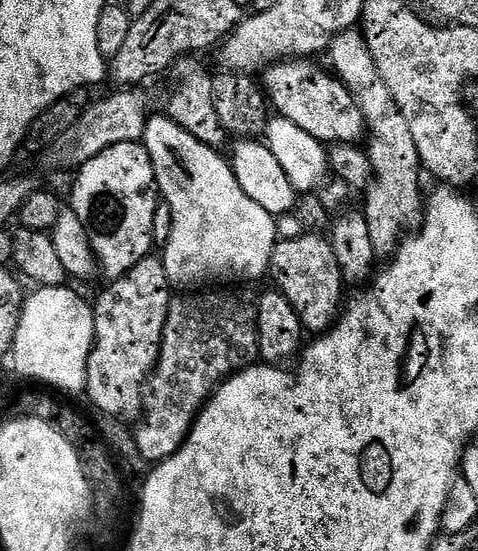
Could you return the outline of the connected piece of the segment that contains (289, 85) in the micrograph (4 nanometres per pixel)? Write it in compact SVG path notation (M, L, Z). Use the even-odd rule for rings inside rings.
M294 64L282 65L279 76L269 76L263 81L263 88L274 111L295 122L302 130L319 139L324 144L348 141L347 126L366 125L364 116L352 98L352 94L344 84L329 75L313 70L303 69ZM275 92L279 92L279 100L275 99Z

